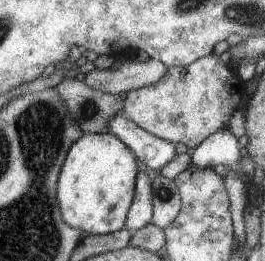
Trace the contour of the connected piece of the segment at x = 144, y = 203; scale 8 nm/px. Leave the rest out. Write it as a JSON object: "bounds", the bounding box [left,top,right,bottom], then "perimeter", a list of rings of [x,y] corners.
{"bounds":[124,172,152,231],"perimeter":[[[139,172],[137,188],[134,191],[133,203],[130,204],[129,216],[125,219],[124,228],[137,231],[151,222],[152,219],[152,182]]]}

